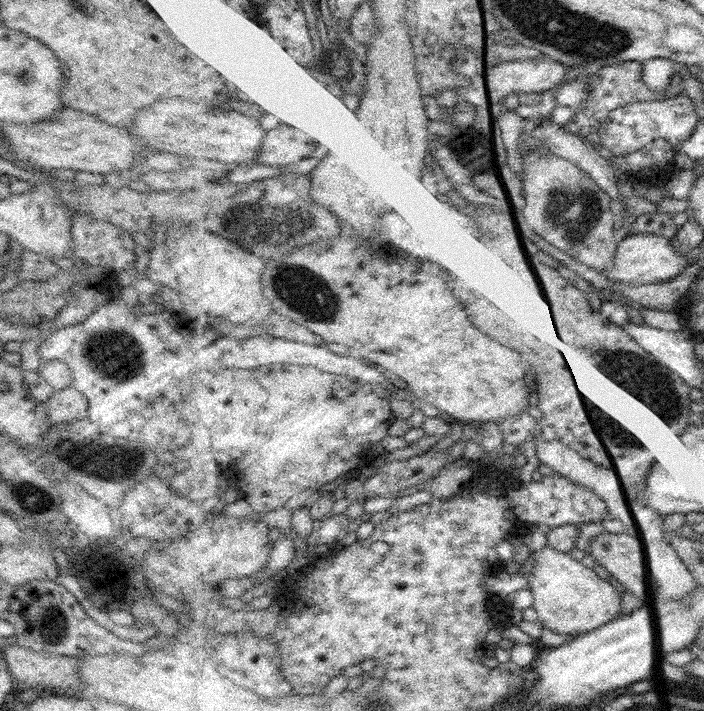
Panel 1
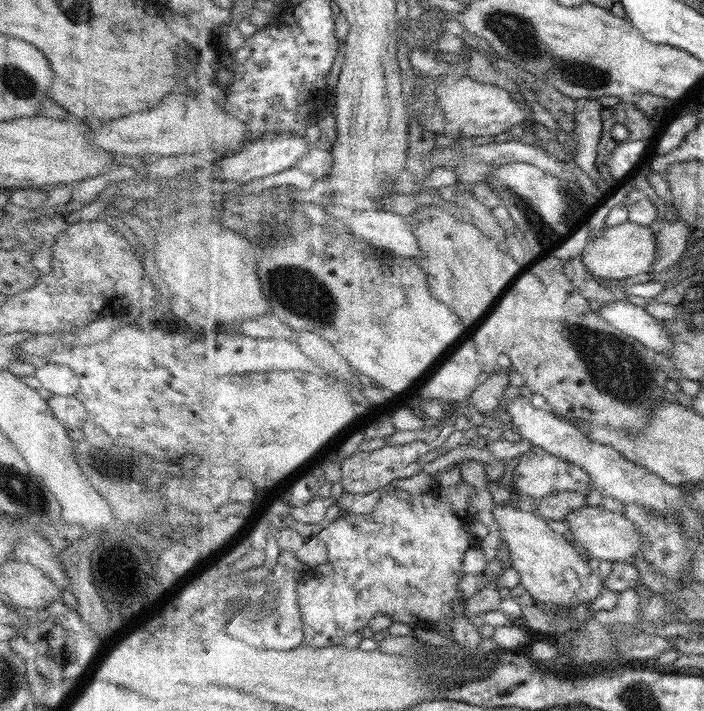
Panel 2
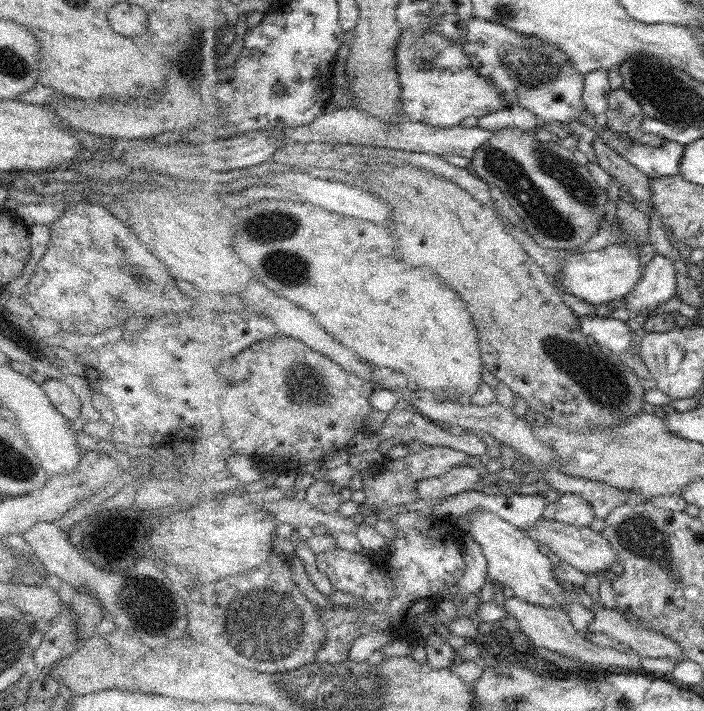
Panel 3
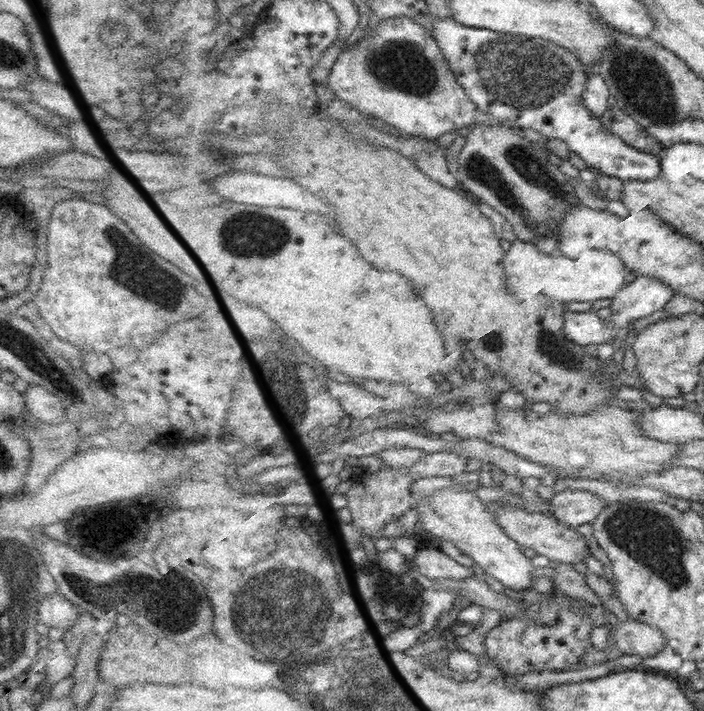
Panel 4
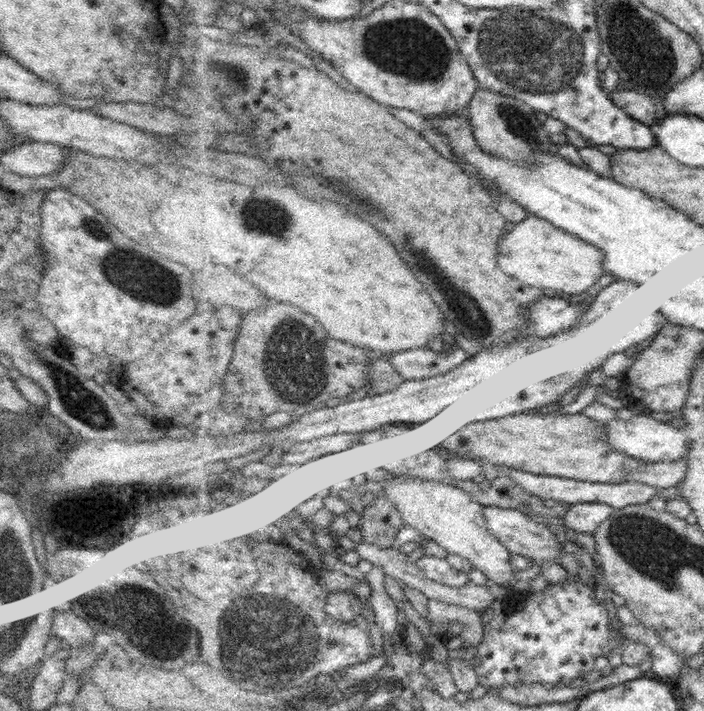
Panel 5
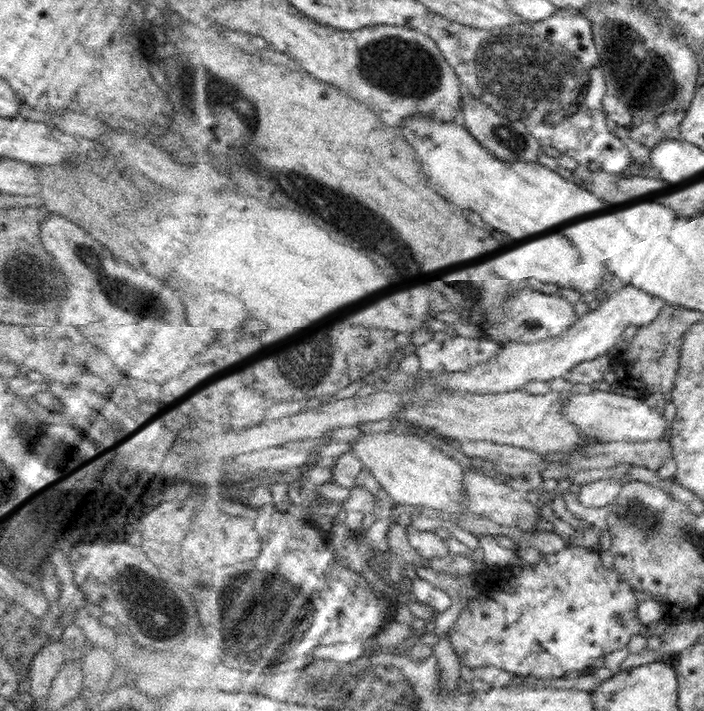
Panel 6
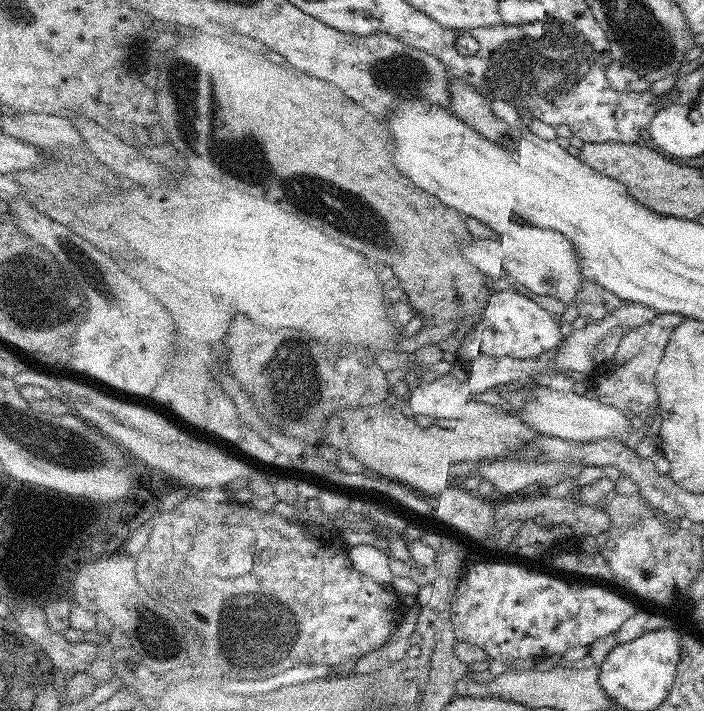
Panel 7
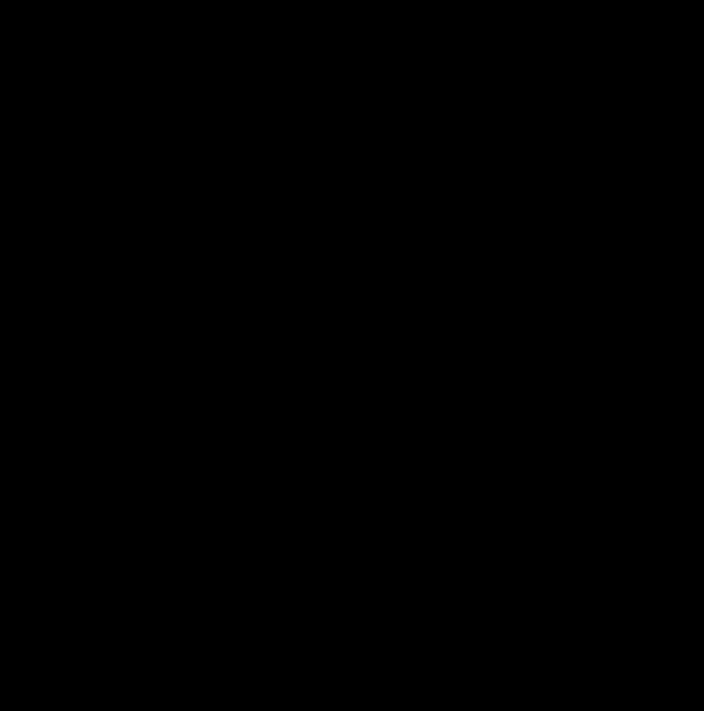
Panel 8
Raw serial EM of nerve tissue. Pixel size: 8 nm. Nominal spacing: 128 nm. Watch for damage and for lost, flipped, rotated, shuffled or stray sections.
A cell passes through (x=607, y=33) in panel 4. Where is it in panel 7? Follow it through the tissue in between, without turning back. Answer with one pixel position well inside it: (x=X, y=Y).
(x=457, y=0)

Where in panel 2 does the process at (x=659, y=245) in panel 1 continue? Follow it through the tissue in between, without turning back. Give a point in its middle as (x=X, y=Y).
(x=627, y=250)

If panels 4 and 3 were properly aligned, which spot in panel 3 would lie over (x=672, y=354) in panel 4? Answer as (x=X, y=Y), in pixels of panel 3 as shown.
(x=670, y=357)

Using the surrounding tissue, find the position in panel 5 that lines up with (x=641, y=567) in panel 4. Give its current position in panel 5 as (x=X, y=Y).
(x=643, y=577)

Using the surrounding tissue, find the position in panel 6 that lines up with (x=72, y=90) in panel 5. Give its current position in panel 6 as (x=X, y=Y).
(x=69, y=112)

